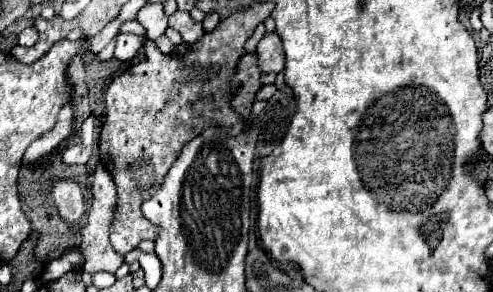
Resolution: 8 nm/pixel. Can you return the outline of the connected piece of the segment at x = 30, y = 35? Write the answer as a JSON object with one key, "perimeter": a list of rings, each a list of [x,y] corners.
{"perimeter":[[[27,26],[19,35],[18,35],[18,44],[23,47],[31,47],[38,40],[38,32],[35,26]]]}

